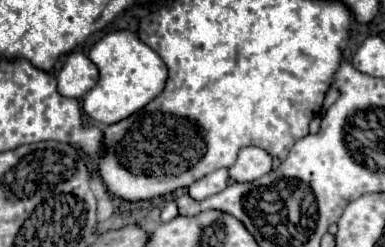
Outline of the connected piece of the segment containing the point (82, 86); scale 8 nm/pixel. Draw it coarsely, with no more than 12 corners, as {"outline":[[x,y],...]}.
{"outline":[[82,52],[68,54],[58,92],[82,98],[98,80],[98,68]]}

